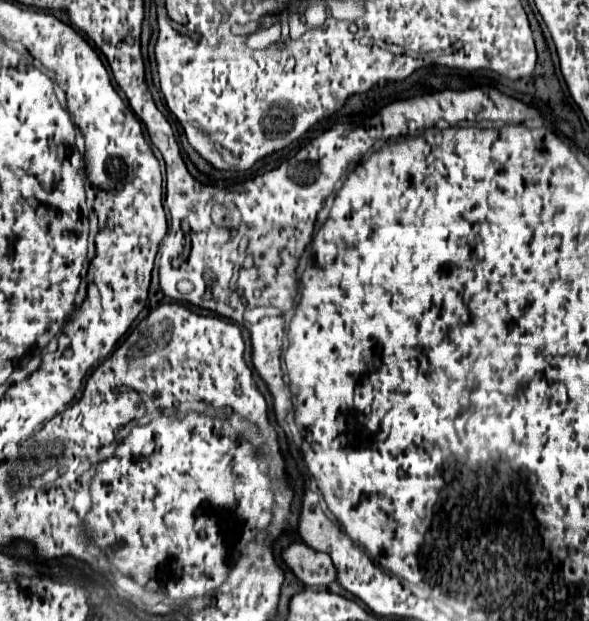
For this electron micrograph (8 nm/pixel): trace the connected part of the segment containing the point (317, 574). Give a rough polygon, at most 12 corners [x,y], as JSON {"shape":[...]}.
{"shape":[[290,545],[282,557],[306,585],[336,581],[336,567],[326,553]]}

